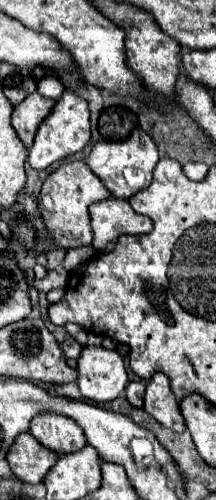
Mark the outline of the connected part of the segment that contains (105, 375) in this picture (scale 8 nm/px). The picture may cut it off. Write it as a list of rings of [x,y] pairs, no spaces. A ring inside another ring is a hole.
[[[84,346],[78,356],[78,388],[90,402],[102,404],[118,398],[128,384],[124,360],[116,350],[102,346]]]

